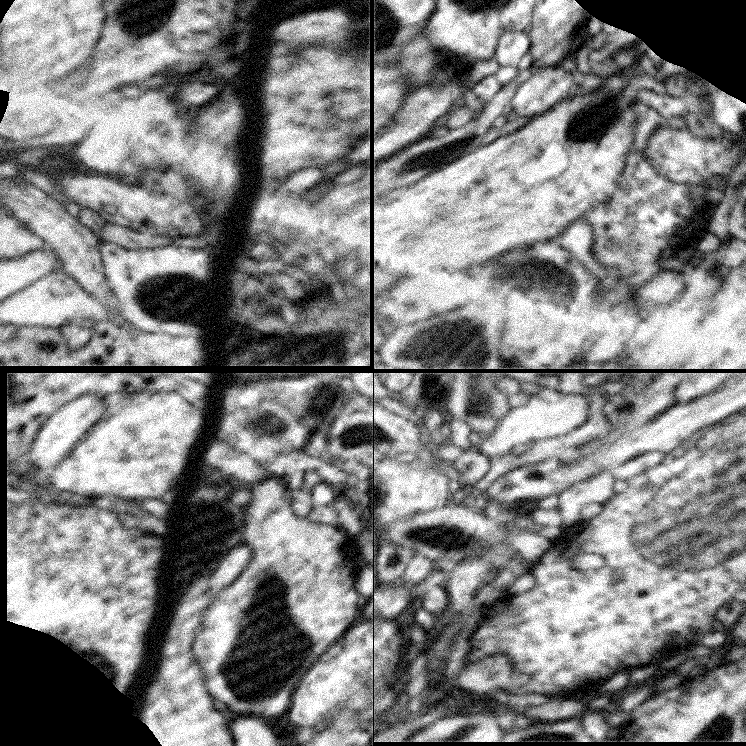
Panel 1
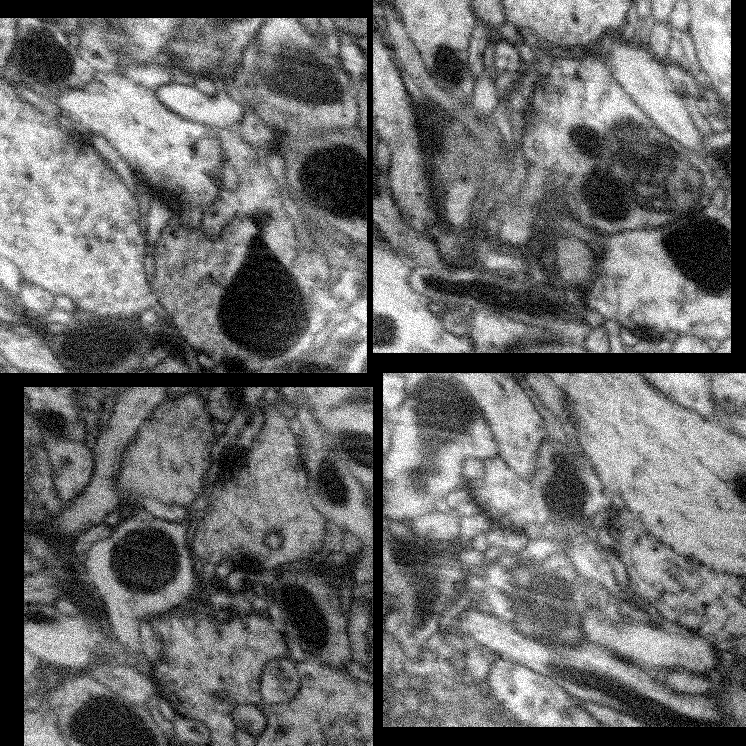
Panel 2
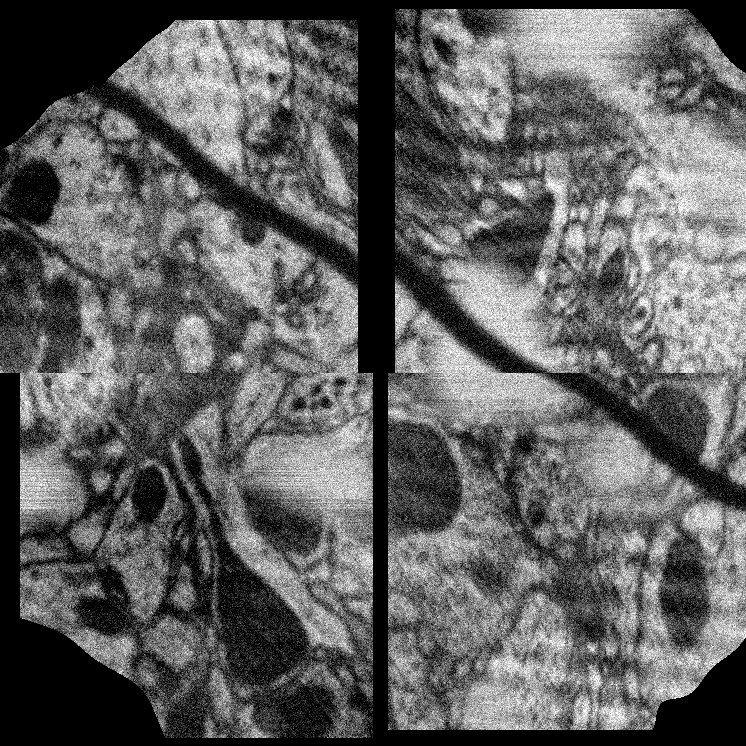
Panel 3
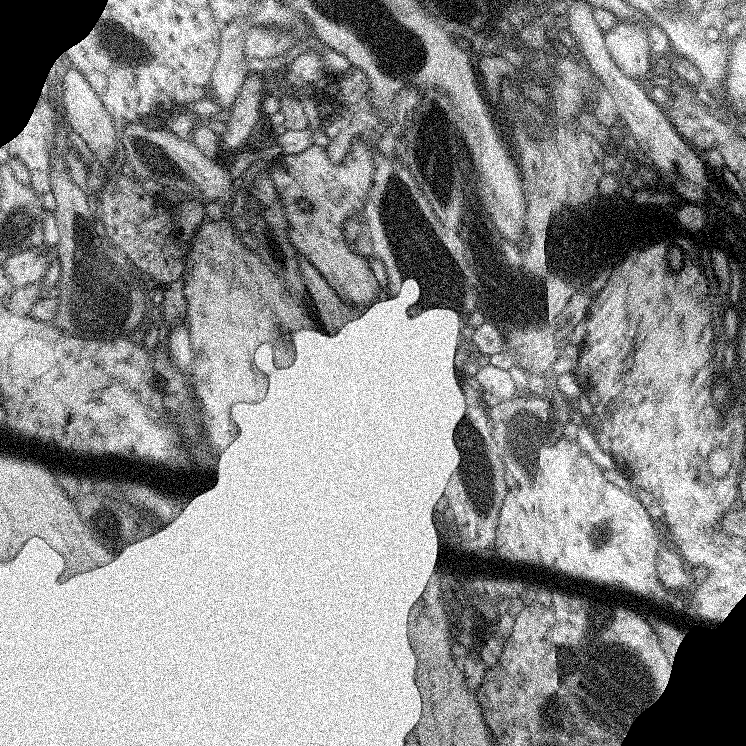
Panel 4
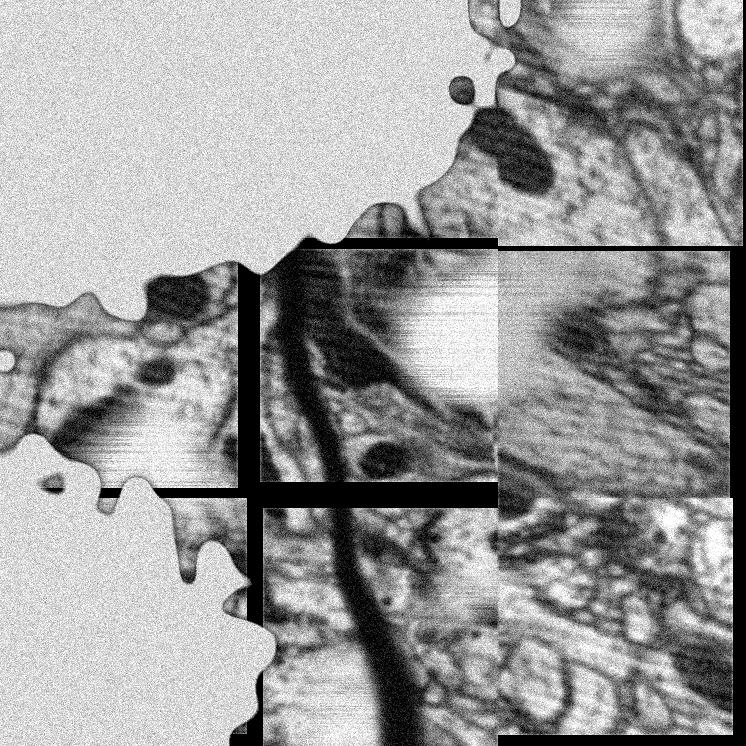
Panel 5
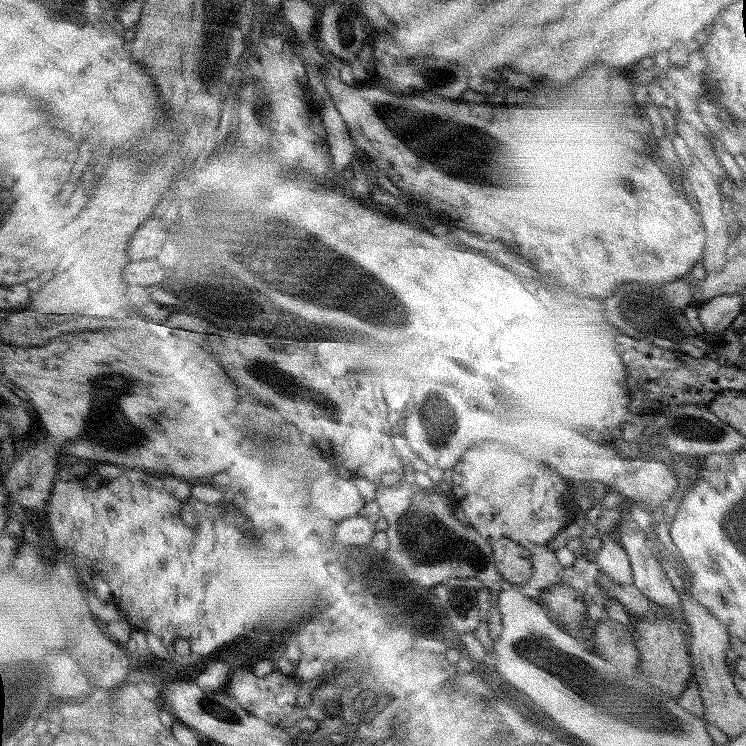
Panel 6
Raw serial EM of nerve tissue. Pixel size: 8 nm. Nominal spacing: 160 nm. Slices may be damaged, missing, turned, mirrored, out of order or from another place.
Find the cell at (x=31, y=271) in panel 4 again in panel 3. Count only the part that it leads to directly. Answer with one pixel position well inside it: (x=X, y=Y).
(x=118, y=123)

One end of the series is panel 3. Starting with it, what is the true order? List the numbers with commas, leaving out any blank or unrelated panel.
3, 2, 1, 5, 6, 4

